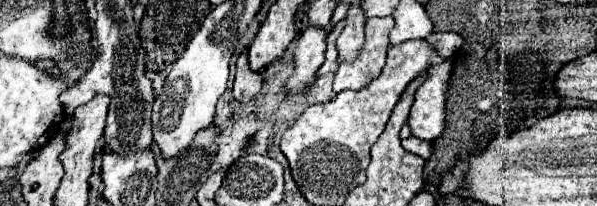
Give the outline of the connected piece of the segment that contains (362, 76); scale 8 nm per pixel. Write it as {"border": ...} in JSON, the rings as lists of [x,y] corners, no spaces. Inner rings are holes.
{"border":[[[393,17],[367,19],[365,25],[365,47],[355,63],[340,63],[333,81],[333,90],[339,93],[345,89],[359,90],[385,65],[389,49],[389,31],[393,27]]]}

